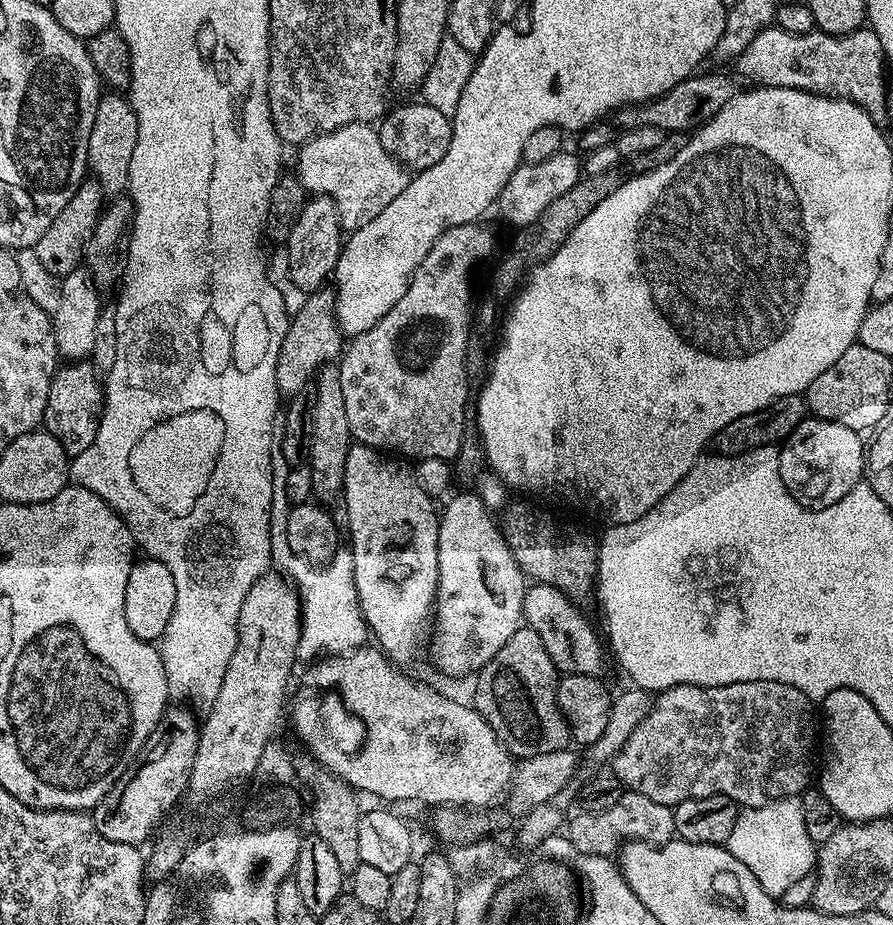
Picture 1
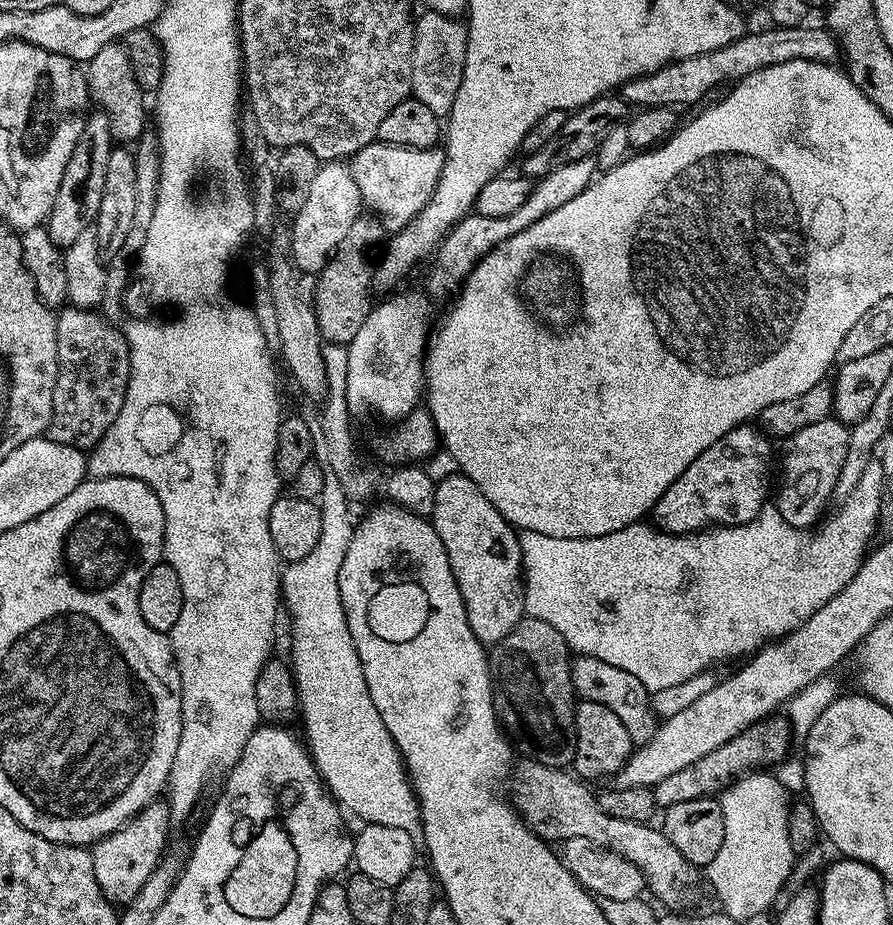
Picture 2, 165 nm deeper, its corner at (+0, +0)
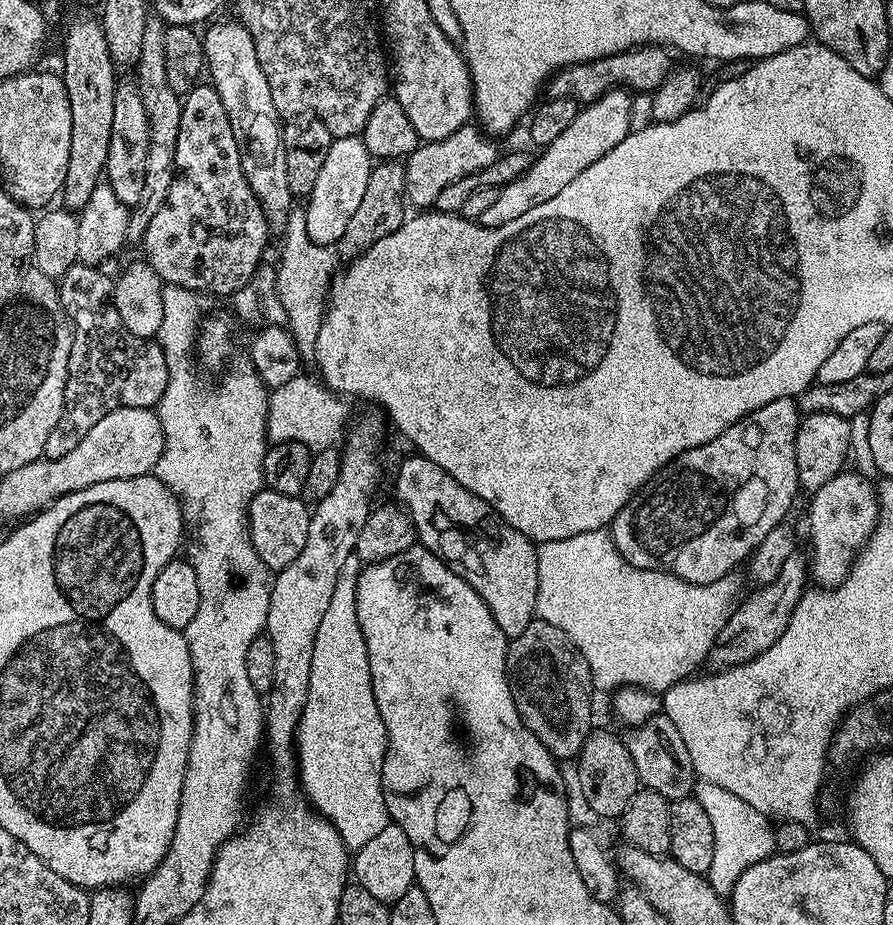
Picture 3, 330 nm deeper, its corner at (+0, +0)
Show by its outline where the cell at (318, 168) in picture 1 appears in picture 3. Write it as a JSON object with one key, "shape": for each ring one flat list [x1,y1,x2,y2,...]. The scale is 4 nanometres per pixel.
{"shape":[[469,122,462,125,457,132,450,134,444,140,430,140,421,143,419,148,406,157,404,164,404,195,407,203,413,209,428,210,433,207,450,182,475,172,481,172,490,162,494,162,498,149,491,135,485,134,475,123]]}

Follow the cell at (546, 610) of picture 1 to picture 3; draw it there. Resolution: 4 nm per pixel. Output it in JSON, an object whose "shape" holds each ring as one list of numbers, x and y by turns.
{"shape":[[663,714,651,716,645,724,633,727,626,743,630,750,630,758,634,758,634,766,638,770,638,778,643,787,662,794,669,802,681,800,693,795,696,787,697,775,690,762,690,753,682,743,674,722]]}

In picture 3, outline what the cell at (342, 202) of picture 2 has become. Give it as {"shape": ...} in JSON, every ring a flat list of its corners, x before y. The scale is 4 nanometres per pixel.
{"shape":[[337,136,333,139,330,150,326,150,326,162,322,162,322,170,318,170,314,190,310,190,303,205,306,234,310,234,314,242,339,245,351,216,358,211,358,205,362,202,362,194,366,190,366,182,370,182,373,167,374,157,366,150,360,136]]}

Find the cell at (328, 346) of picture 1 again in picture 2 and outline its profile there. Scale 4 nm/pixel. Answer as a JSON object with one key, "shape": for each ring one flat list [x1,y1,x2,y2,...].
{"shape":[[361,214,350,225,350,231,342,237,342,242,338,242,338,250,334,250,326,266,315,277,316,293,311,293,310,299,316,309,320,335,327,343,347,346,354,334,358,334,362,322,366,322,366,314,370,314,374,303,372,292,368,289,374,284,372,251,381,247,384,235,386,229,375,215]]}

